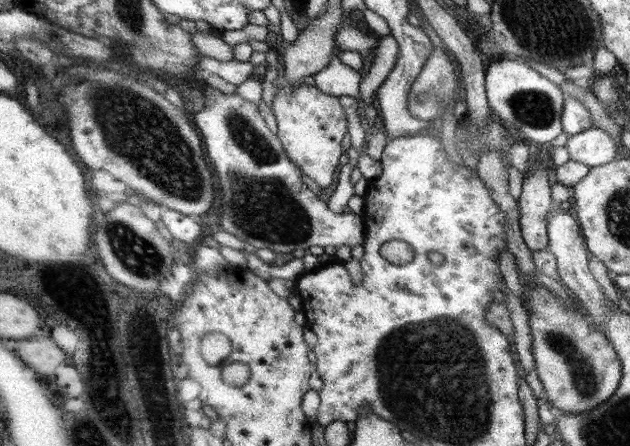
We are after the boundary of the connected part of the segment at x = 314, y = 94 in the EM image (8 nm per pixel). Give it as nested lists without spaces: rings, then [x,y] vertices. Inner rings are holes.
[[[314,86],[293,87],[290,94],[277,92],[272,98],[272,113],[277,126],[276,138],[285,156],[319,188],[327,188],[341,156],[341,140],[346,134],[347,120],[338,97],[323,94]]]

